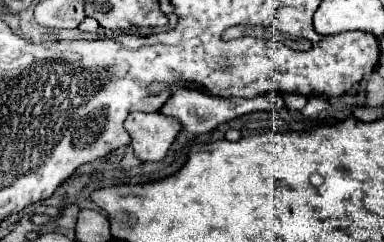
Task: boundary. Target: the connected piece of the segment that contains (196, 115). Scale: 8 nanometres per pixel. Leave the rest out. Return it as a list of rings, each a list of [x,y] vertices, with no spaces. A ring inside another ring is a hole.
[[[172,85],[170,87],[170,97],[168,101],[162,105],[162,113],[168,115],[168,117],[176,117],[180,119],[182,127],[194,135],[202,135],[202,133],[208,133],[212,129],[216,129],[218,125],[226,123],[226,121],[232,121],[244,113],[252,113],[252,111],[268,111],[268,109],[280,109],[284,107],[284,99],[280,93],[264,93],[264,95],[258,95],[258,97],[252,97],[252,99],[238,99],[238,97],[230,97],[230,99],[224,99],[224,97],[214,97],[214,95],[208,95],[208,93],[202,93],[198,89],[188,89],[188,87],[176,87]]]

